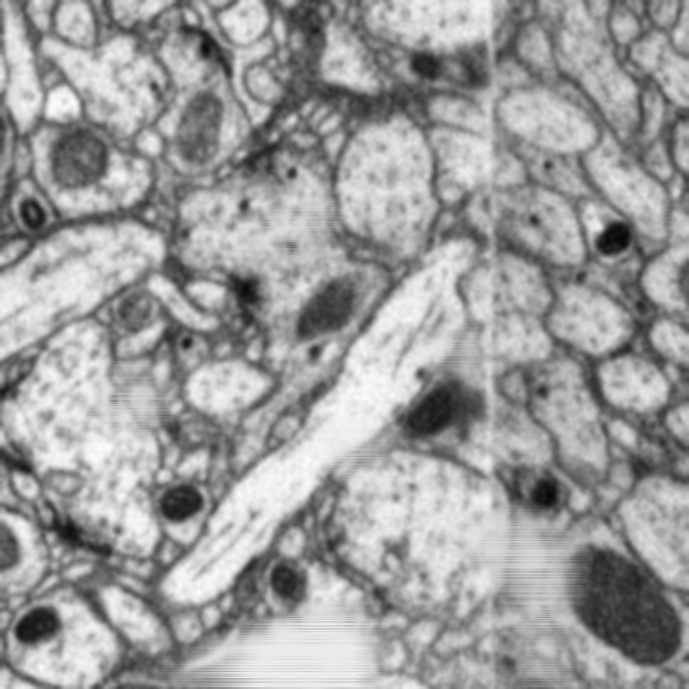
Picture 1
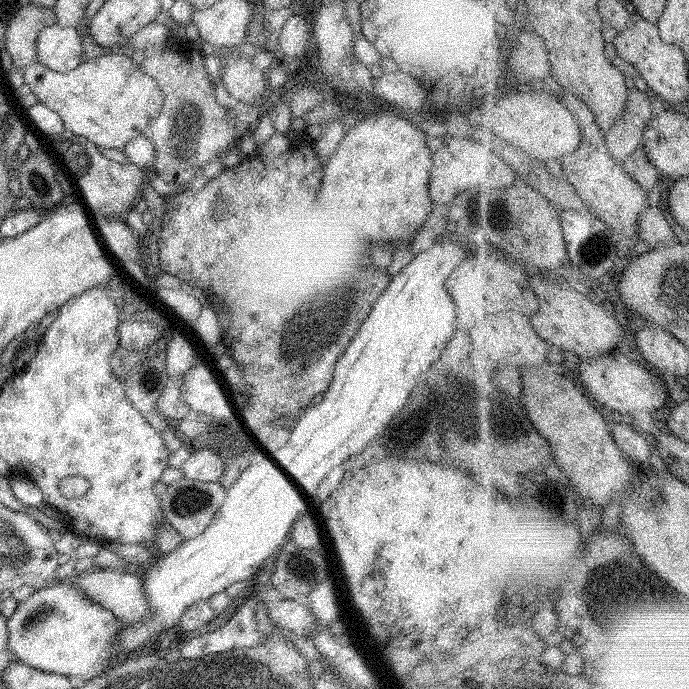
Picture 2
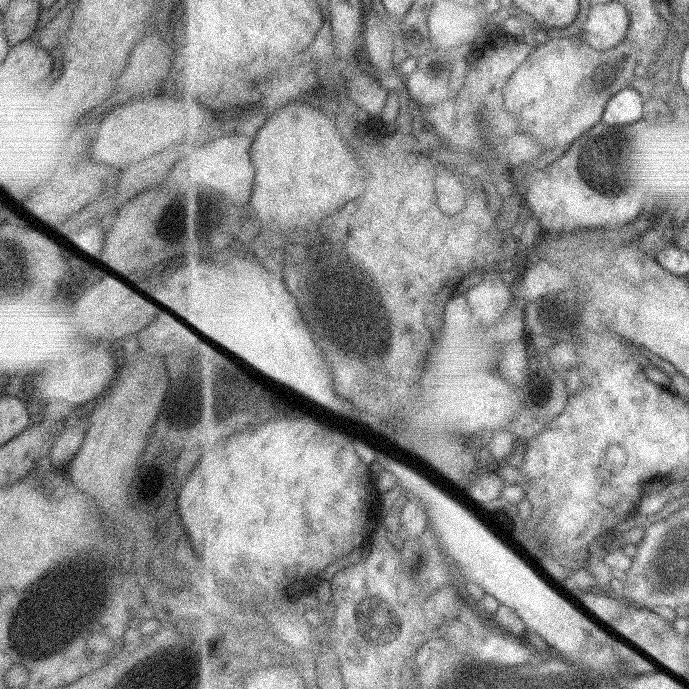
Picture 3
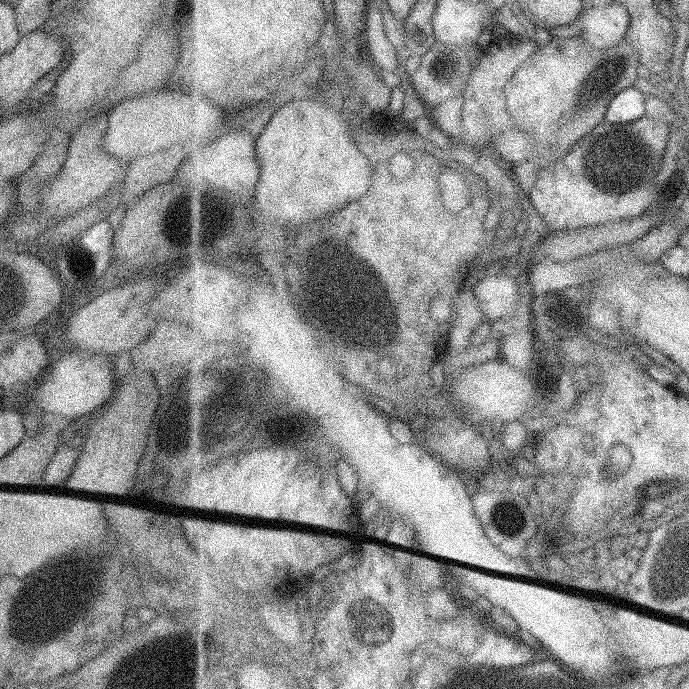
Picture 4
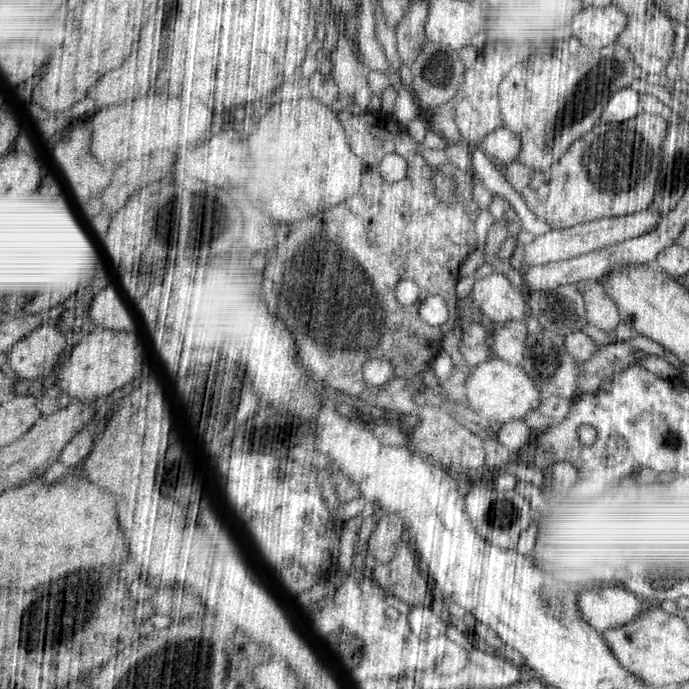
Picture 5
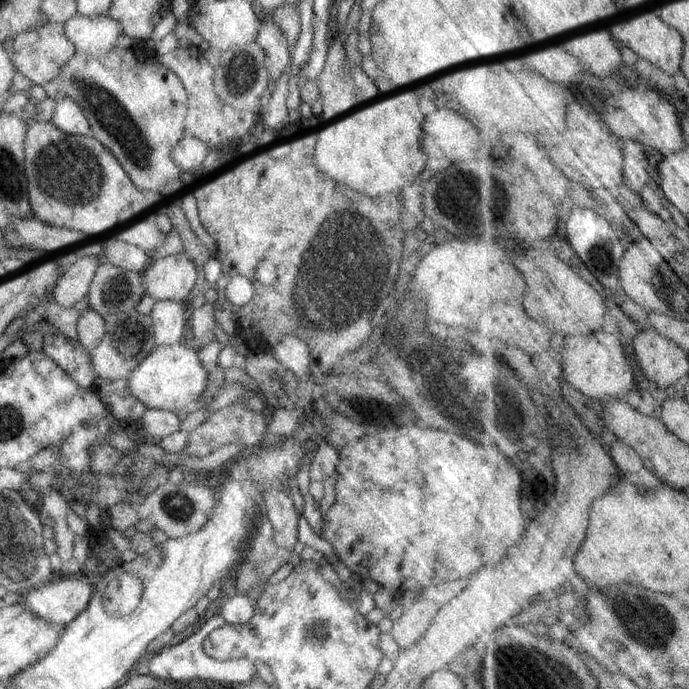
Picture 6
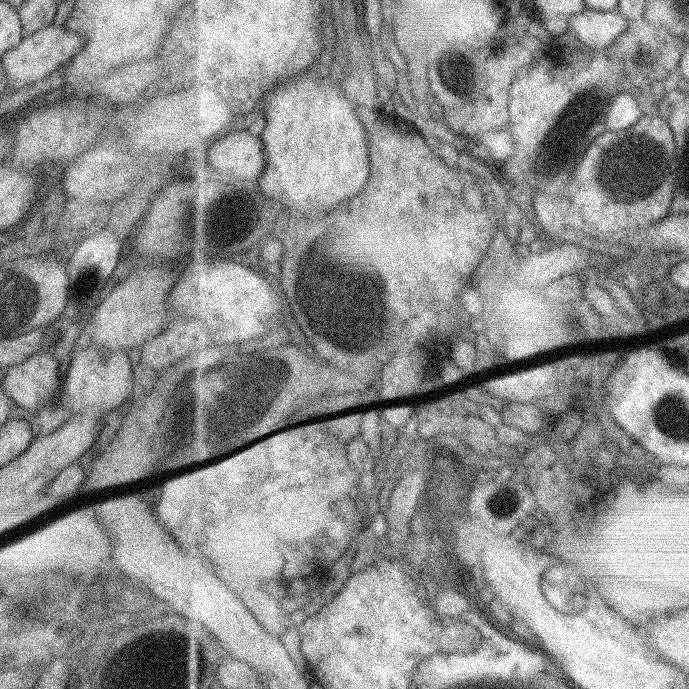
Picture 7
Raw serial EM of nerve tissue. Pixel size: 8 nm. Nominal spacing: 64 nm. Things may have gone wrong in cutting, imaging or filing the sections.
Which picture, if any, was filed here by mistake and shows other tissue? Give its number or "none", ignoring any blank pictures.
none

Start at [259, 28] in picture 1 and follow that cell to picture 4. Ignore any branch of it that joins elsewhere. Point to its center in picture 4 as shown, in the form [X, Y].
[458, 23]

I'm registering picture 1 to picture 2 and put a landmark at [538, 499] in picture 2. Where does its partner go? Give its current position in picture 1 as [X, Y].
[534, 489]

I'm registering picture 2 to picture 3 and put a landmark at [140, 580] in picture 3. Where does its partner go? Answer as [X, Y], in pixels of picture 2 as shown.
[563, 603]

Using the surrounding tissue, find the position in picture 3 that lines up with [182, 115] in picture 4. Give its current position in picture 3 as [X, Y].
[175, 120]

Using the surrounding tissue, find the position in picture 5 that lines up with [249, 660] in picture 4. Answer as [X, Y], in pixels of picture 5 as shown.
[271, 661]

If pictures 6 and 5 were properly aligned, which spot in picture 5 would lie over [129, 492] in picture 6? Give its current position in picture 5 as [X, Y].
[550, 502]

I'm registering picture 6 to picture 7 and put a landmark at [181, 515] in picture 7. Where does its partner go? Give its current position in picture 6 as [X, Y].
[500, 527]

